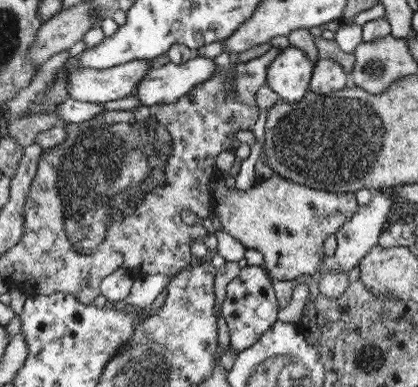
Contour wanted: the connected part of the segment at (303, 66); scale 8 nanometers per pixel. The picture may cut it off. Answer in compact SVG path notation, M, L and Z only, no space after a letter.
M280 48L266 68L266 84L274 90L274 94L278 94L280 102L294 104L310 88L314 66L316 62L308 60L300 48Z

